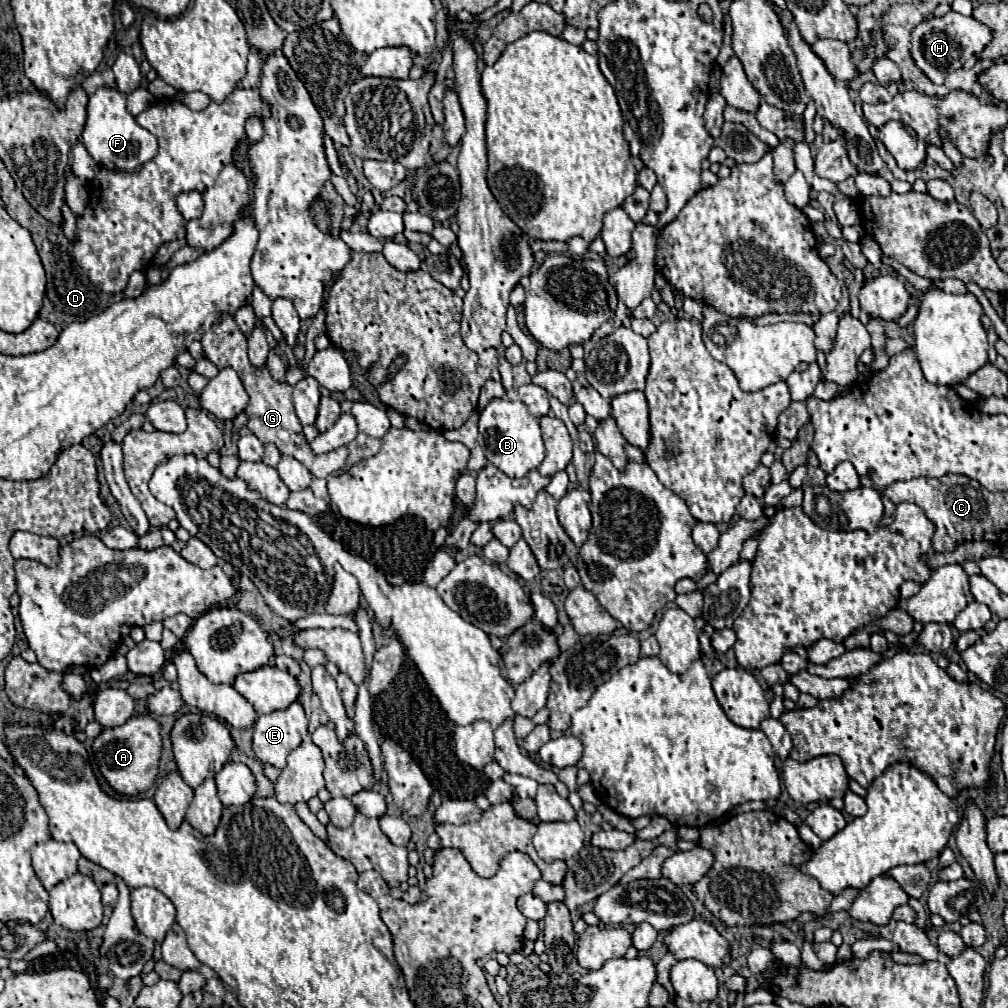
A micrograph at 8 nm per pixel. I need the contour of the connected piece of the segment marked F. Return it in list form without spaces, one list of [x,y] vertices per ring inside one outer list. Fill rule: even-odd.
[[[98,88],[88,100],[88,120],[82,132],[88,154],[106,170],[138,172],[140,164],[152,160],[158,152],[158,140],[126,110],[126,96],[114,88]]]

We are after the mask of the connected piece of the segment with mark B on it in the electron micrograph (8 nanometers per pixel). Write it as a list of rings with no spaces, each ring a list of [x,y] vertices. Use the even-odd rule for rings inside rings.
[[[510,398],[492,400],[484,408],[484,412],[480,412],[478,428],[480,428],[478,444],[482,446],[488,462],[492,462],[498,470],[512,478],[524,476],[526,472],[538,468],[540,462],[544,460],[544,442],[540,436],[538,418],[532,416],[526,404],[520,400],[516,402],[512,402]]]

